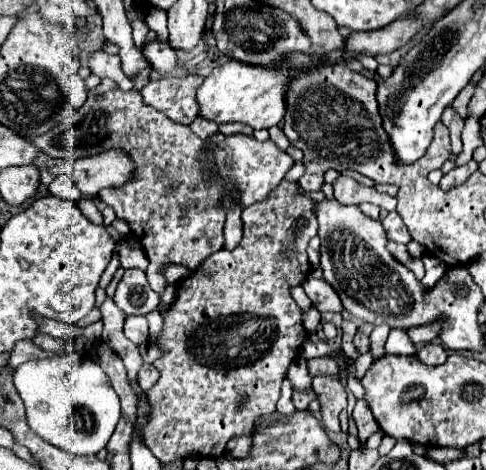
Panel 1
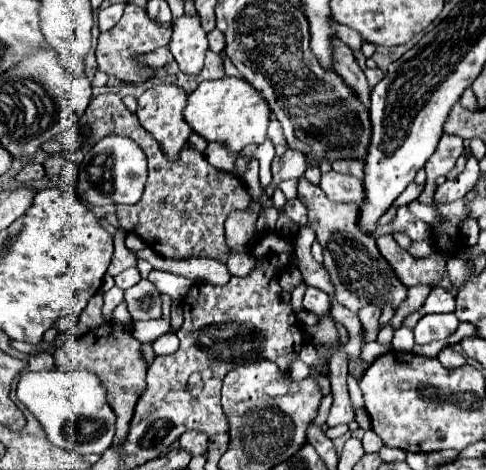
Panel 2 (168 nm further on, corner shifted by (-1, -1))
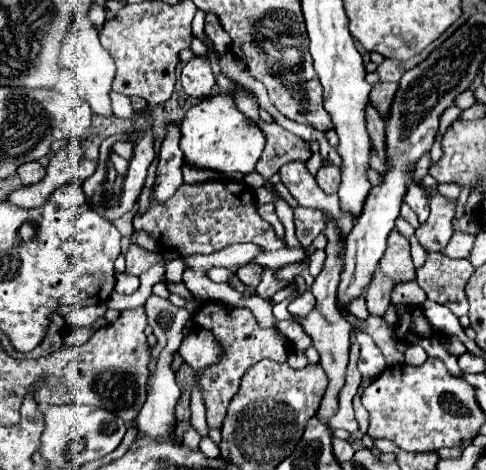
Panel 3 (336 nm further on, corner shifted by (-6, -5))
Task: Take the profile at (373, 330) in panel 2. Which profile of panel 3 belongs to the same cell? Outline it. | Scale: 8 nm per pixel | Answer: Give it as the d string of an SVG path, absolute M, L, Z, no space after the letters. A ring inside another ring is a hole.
M380 269L374 273L374 279L366 291L366 307L370 313L384 315L390 305L390 291L394 287L394 281L384 275Z

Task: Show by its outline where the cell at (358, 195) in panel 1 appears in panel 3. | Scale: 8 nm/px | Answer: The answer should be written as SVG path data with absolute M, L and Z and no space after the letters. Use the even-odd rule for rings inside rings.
M324 165L318 169L316 173L316 183L320 185L322 191L326 193L336 193L338 185L340 185L340 169L334 165Z

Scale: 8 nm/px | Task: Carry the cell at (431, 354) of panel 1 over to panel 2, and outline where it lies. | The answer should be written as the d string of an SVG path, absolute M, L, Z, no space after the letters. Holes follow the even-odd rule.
M449 347L441 349L439 355L437 355L437 359L439 359L439 363L441 363L443 367L447 367L447 369L451 369L451 367L459 367L459 365L465 365L465 357L463 357L461 353L449 349Z

